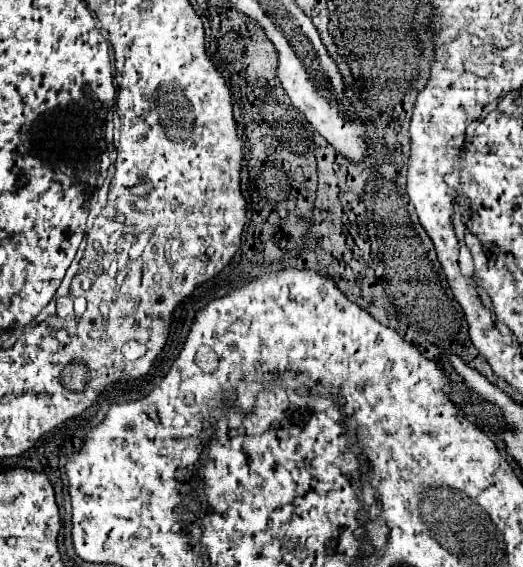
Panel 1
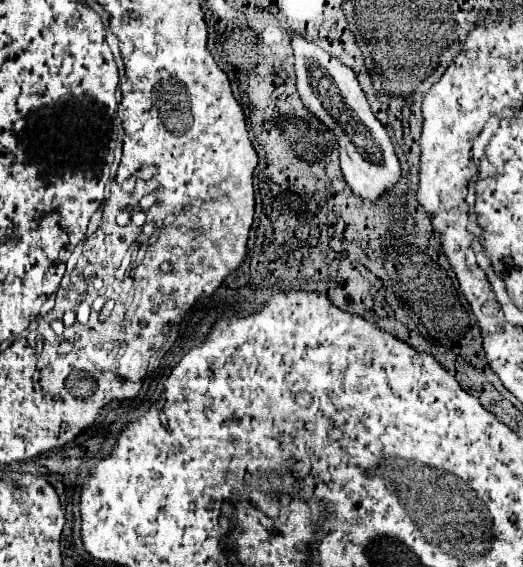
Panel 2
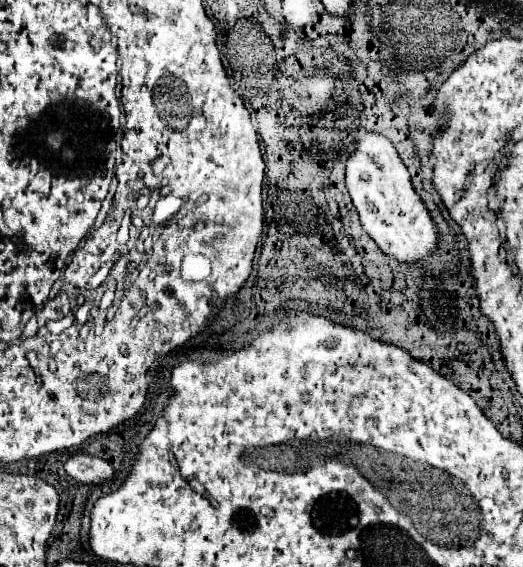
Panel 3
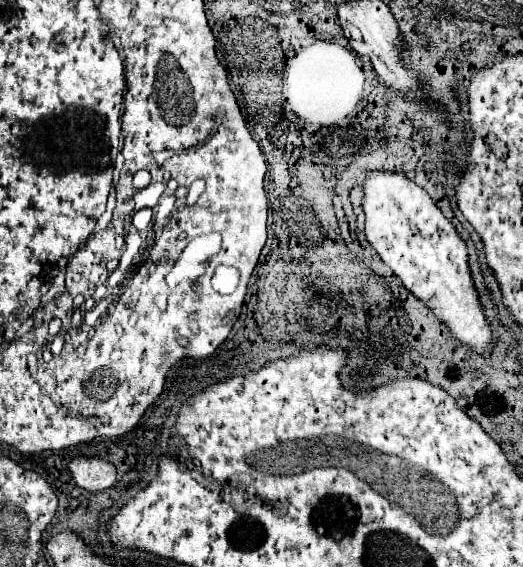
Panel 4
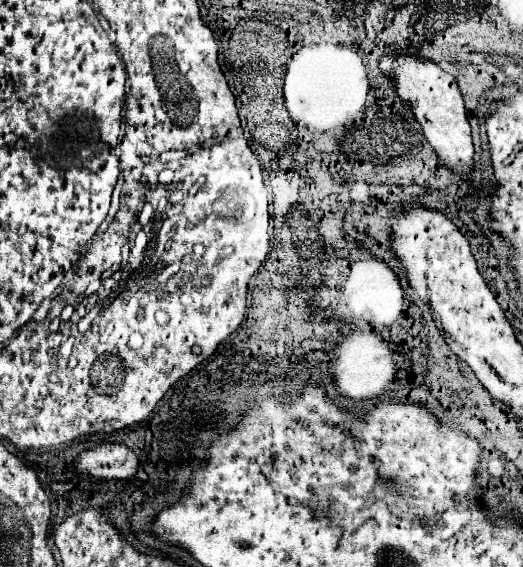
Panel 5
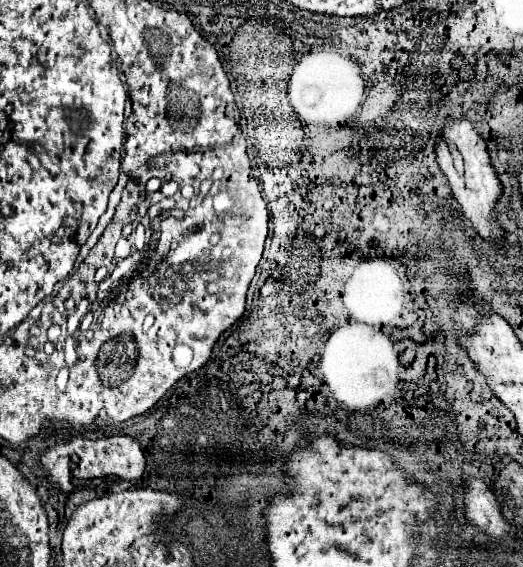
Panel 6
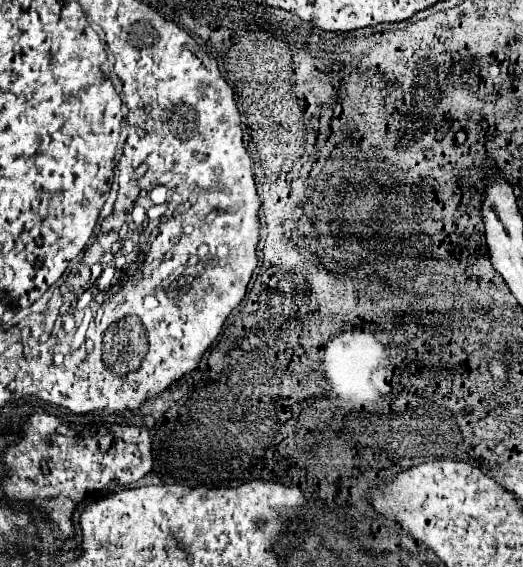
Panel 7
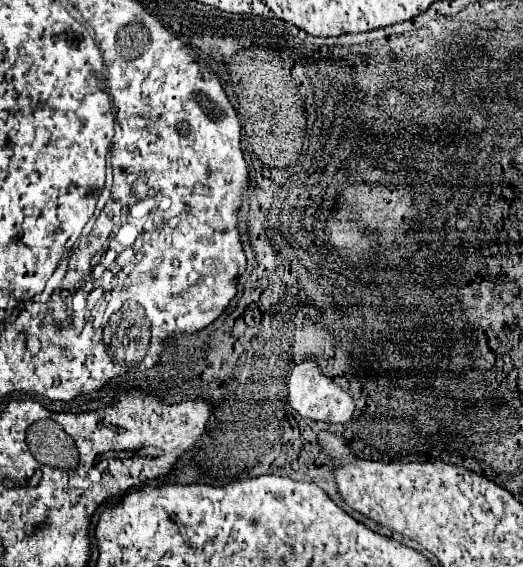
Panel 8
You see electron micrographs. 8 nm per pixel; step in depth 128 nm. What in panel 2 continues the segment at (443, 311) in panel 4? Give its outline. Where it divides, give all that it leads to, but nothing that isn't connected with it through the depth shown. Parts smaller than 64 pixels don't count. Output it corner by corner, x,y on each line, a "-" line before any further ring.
290,32
290,44
294,50
296,92
308,112
312,112
330,132
336,134
344,180
356,196
370,202
378,200
384,190
392,188
392,182
400,178
402,168
386,128
376,120
364,98
356,74
328,52
322,52
322,48
306,36

